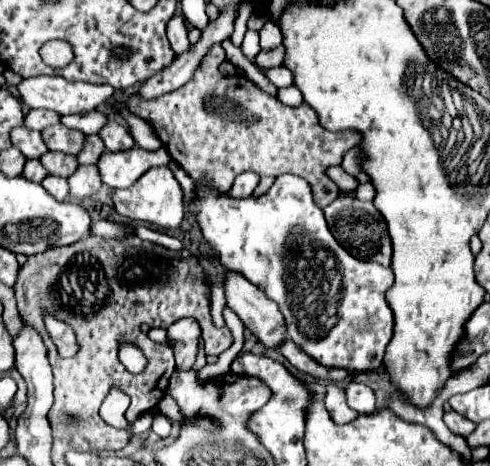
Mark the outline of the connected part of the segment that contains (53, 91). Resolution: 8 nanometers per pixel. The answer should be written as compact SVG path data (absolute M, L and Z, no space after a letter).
M36 76L36 78L26 78L18 84L18 92L24 104L30 108L46 108L54 110L60 116L66 114L76 114L76 112L90 112L98 108L102 102L106 102L114 88L106 84L88 84L88 82L68 82L64 78L50 78L50 76Z

